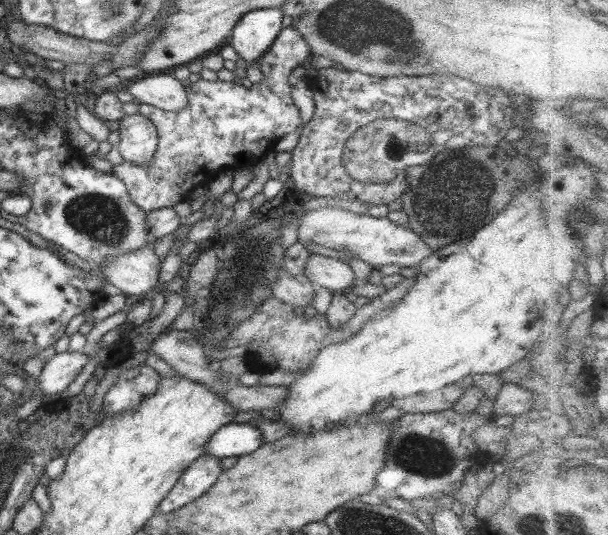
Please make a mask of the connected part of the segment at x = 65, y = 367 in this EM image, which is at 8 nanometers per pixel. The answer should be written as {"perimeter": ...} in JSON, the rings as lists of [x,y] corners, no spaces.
{"perimeter":[[[77,350],[55,353],[37,377],[40,391],[43,395],[55,395],[65,390],[87,362],[88,356]]]}

